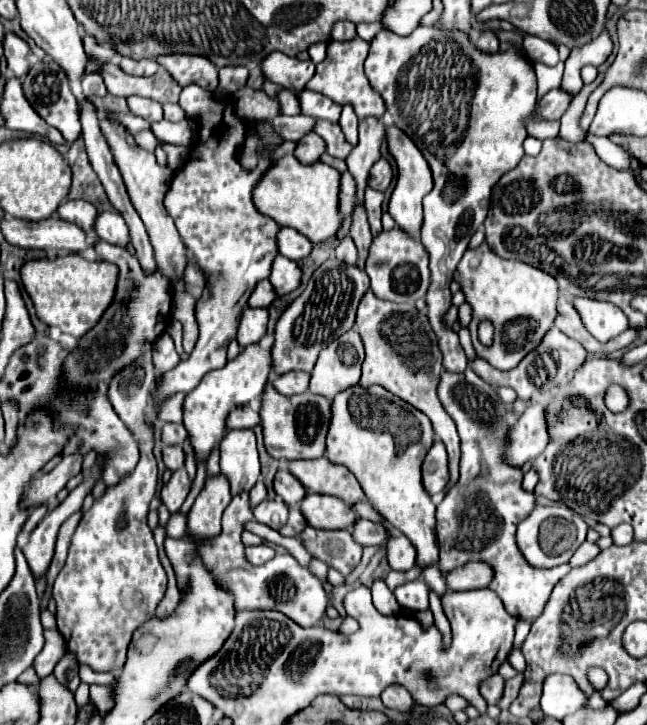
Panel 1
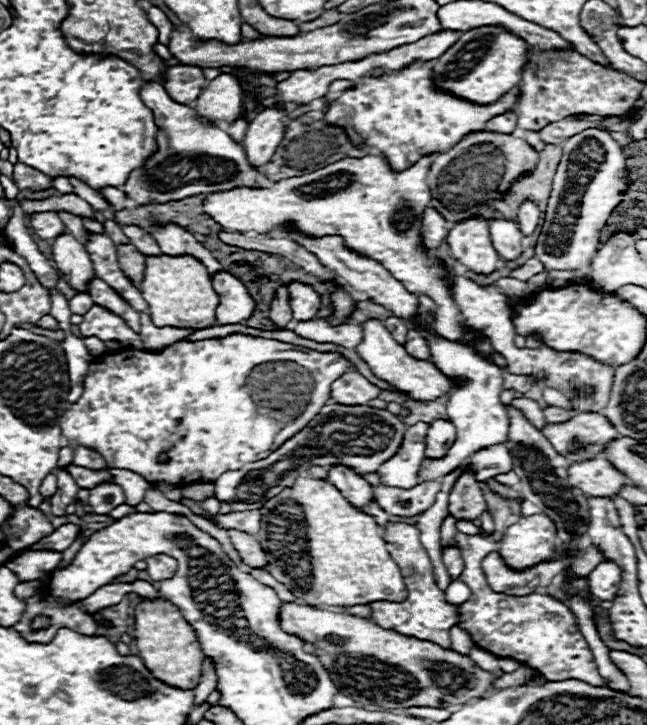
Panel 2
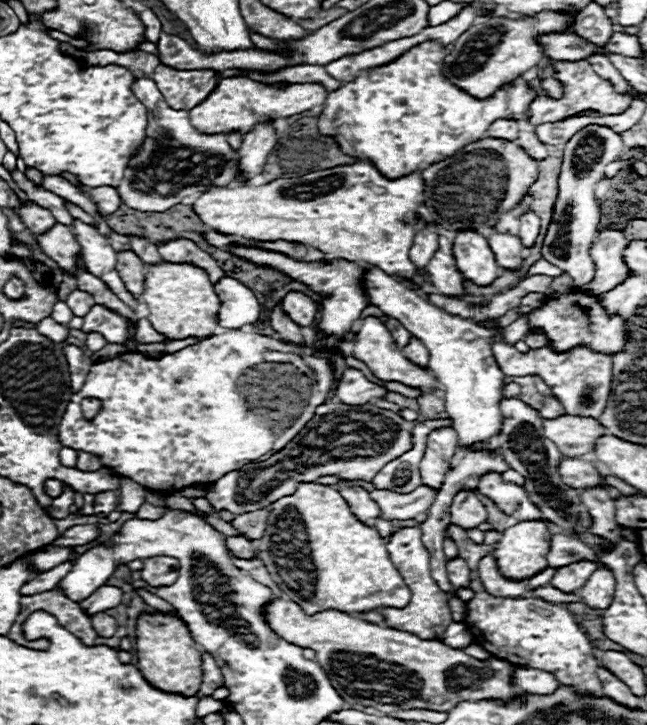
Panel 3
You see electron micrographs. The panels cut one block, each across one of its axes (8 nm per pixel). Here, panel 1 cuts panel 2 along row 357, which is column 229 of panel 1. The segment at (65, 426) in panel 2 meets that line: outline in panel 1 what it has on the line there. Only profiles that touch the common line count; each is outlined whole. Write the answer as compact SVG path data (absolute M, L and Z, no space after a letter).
M196 84L182 90L178 104L184 108L188 118L198 122L198 142L190 154L190 162L176 170L164 198L164 206L172 216L182 242L196 256L198 266L202 270L220 272L214 276L206 274L208 286L196 302L200 338L194 352L186 362L180 362L176 368L162 374L156 380L156 388L150 392L152 410L148 412L148 422L152 422L152 426L158 422L158 410L164 398L176 392L194 390L206 372L226 364L226 348L236 336L242 288L254 288L256 280L268 278L270 264L278 254L276 232L280 226L272 218L262 216L252 204L252 188L272 162L262 160L252 172L242 170L236 152L244 144L246 124L234 114L234 104L230 100L218 100L212 92Z

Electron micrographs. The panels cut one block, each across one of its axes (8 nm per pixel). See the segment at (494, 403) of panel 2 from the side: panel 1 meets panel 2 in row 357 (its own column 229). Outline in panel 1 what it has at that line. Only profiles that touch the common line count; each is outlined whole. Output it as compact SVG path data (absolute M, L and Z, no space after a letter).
M228 430L220 442L220 468L230 482L232 496L248 492L260 474L254 430Z

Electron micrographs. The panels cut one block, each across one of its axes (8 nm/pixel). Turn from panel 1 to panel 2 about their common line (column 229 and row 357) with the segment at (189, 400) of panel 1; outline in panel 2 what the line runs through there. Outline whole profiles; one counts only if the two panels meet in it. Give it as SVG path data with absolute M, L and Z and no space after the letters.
M366 320L362 324L362 328L364 328L364 338L358 344L356 352L380 380L388 382L398 392L406 392L406 398L418 400L418 402L430 402L456 388L458 382L450 380L442 372L438 372L438 368L434 366L432 360L414 360L406 352L406 348L392 338L392 334L384 328L384 324L380 320Z

